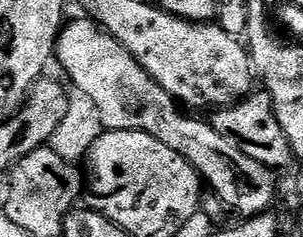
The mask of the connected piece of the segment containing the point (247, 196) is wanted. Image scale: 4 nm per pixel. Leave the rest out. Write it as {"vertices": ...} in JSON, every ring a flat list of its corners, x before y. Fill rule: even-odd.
{"vertices":[[82,17,79,23,67,22,58,35,56,48,56,63,66,70,68,78,74,82,74,87,79,96,86,96,100,109,100,121,103,128,108,131,143,131,156,141,161,141,173,152,180,153,185,160,198,171,208,192,203,196,201,210,214,221,220,221,224,215,232,217,234,221,252,219,265,214,276,197,276,179,273,170,252,157,247,157,236,145,232,145,230,139,223,137,215,131,213,124,196,121,176,111,177,101,167,91,157,84,140,67,128,51,120,43,97,23,89,18]]}

